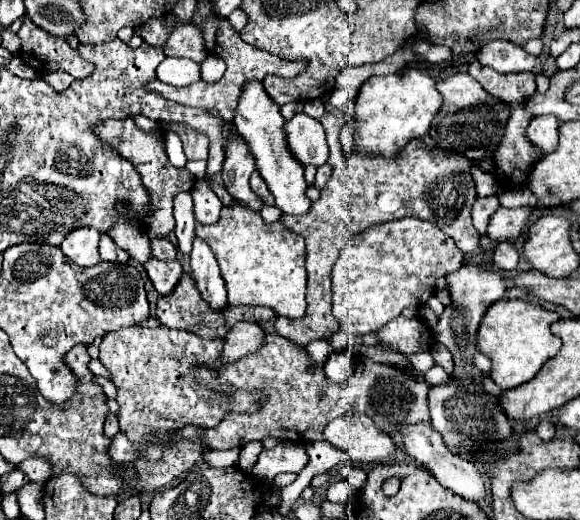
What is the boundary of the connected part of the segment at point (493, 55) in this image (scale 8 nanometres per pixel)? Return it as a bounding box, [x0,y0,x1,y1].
[477,40,535,72]

